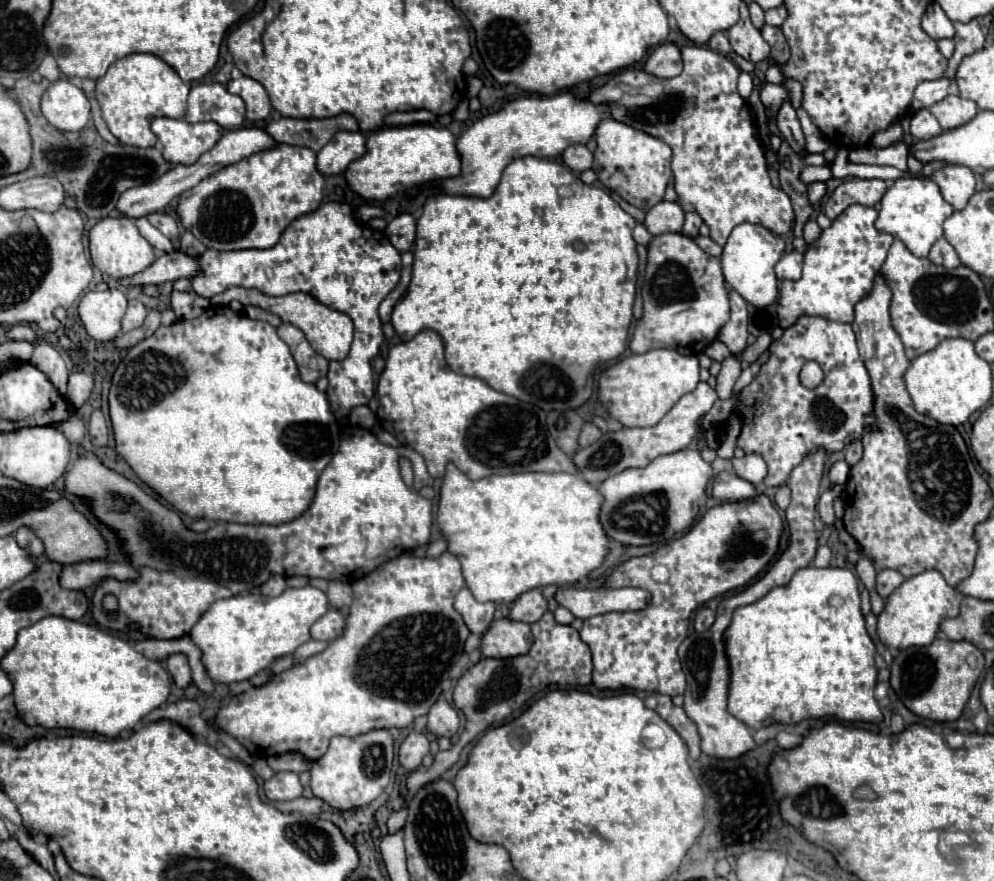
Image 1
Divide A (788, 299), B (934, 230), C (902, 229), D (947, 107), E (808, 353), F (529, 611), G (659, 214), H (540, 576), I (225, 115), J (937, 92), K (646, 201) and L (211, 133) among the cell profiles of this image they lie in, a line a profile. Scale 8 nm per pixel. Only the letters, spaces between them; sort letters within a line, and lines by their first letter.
A
B C
D
E
F
G
H
I
J
K
L

